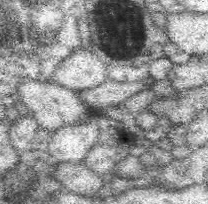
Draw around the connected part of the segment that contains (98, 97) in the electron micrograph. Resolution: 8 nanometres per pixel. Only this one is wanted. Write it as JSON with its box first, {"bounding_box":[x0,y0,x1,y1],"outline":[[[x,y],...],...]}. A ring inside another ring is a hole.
{"bounding_box":[77,73,155,113],"outline":[[[150,73],[134,82],[119,83],[107,78],[104,84],[77,94],[80,94],[80,99],[88,104],[90,112],[94,110],[95,113],[100,113],[107,107],[124,105],[126,100],[150,88],[155,81]]]}

